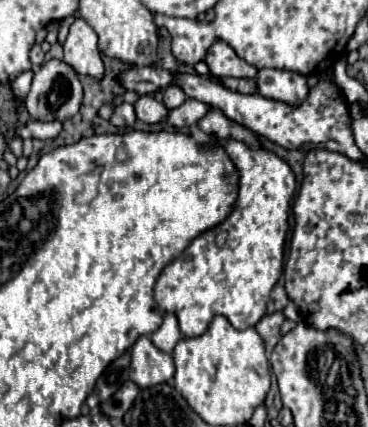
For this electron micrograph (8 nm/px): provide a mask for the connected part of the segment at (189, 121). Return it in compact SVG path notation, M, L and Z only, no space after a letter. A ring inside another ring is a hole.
M186 99L186 103L182 103L182 107L176 107L170 111L168 115L168 123L174 127L190 127L196 121L200 121L206 113L210 111L210 105L198 101L198 99Z

